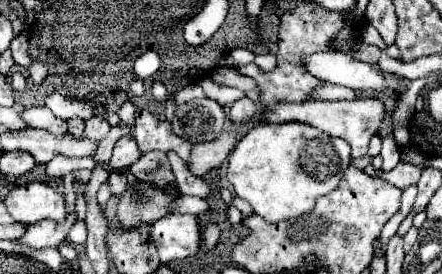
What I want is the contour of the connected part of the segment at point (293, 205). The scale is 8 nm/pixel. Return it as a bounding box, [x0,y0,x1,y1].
[227,123,351,223]

